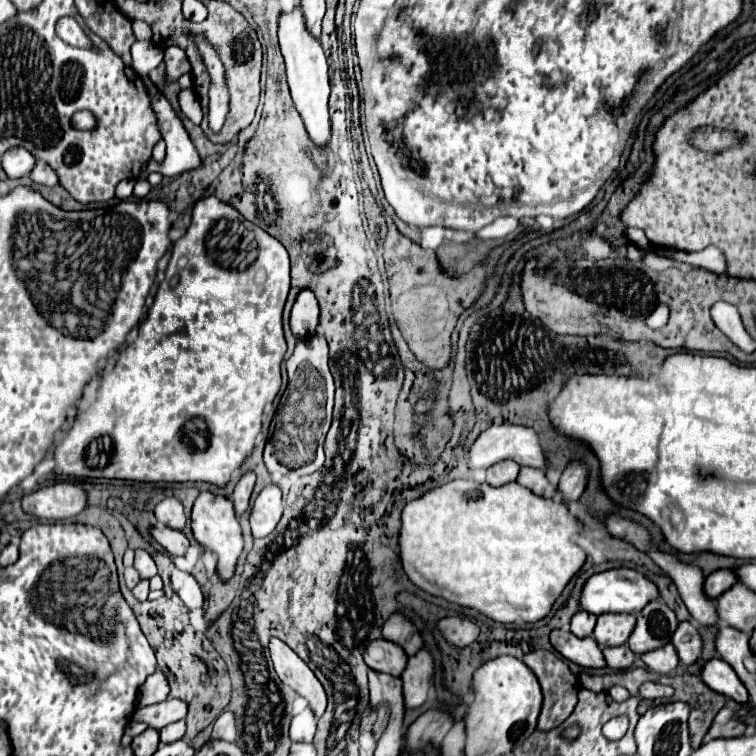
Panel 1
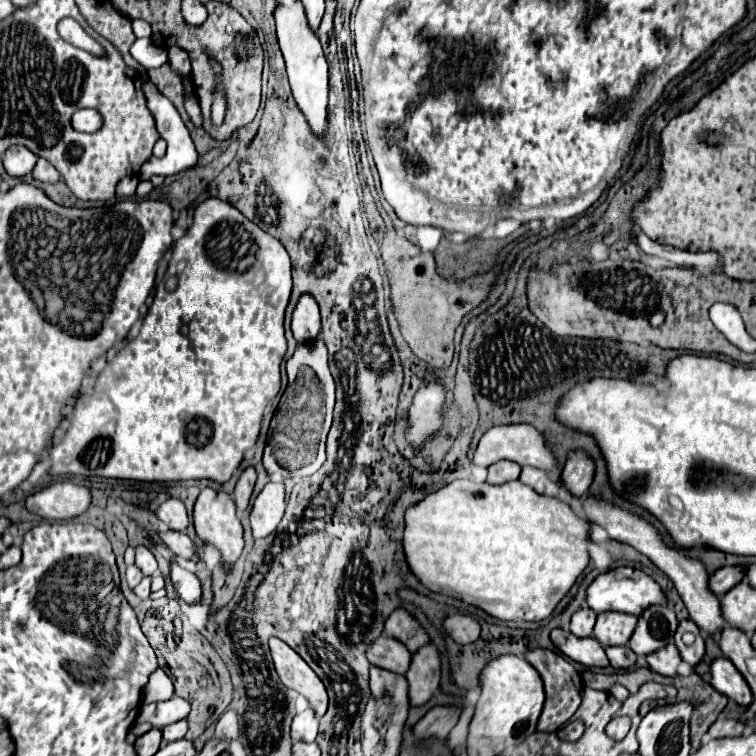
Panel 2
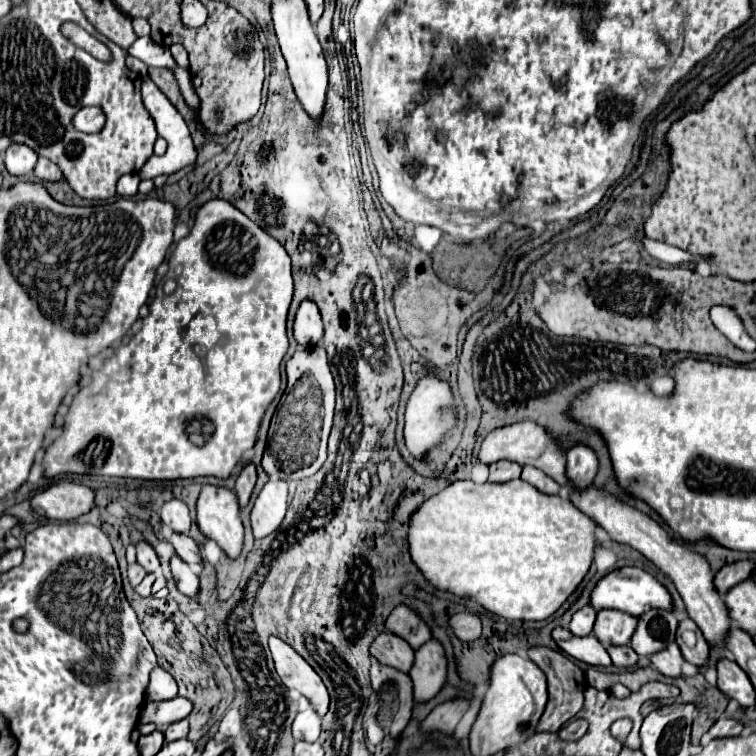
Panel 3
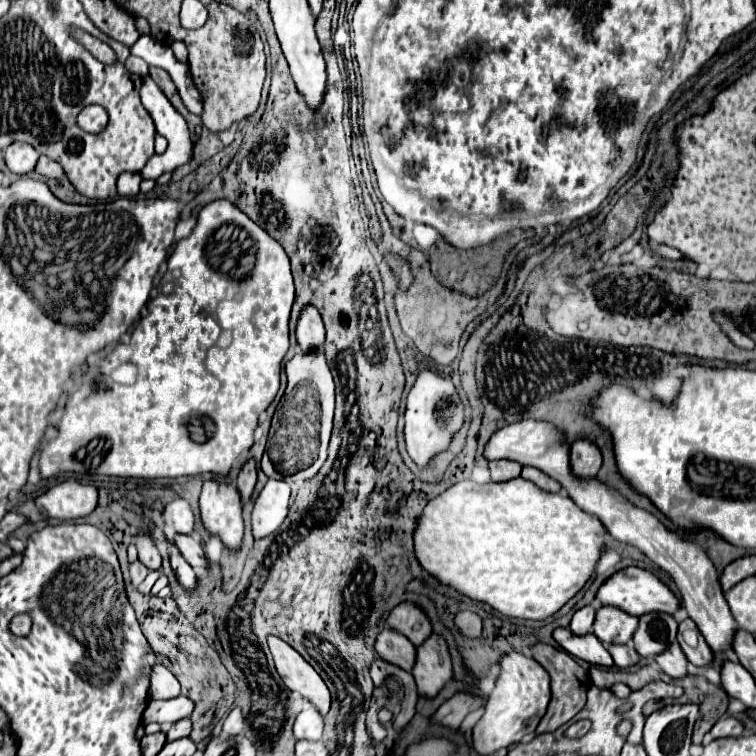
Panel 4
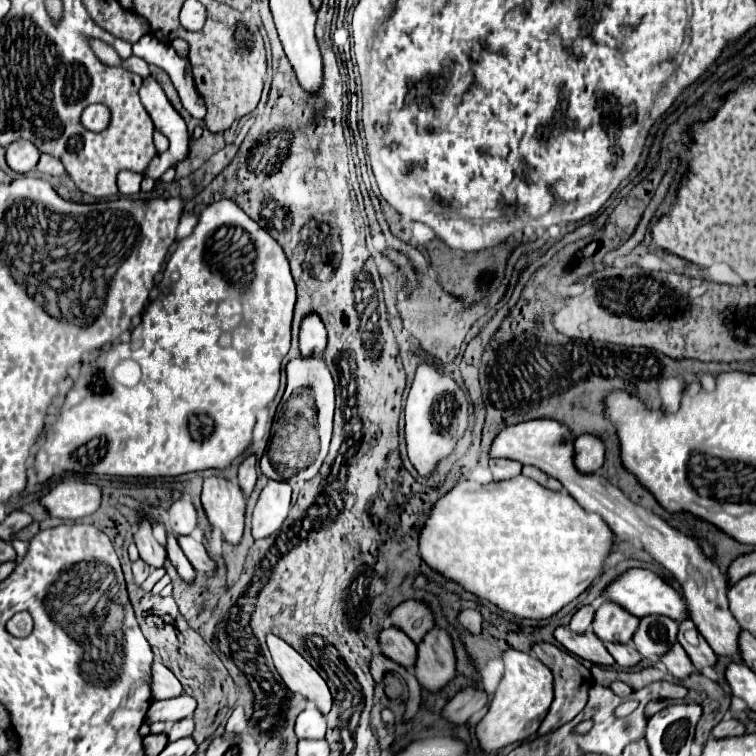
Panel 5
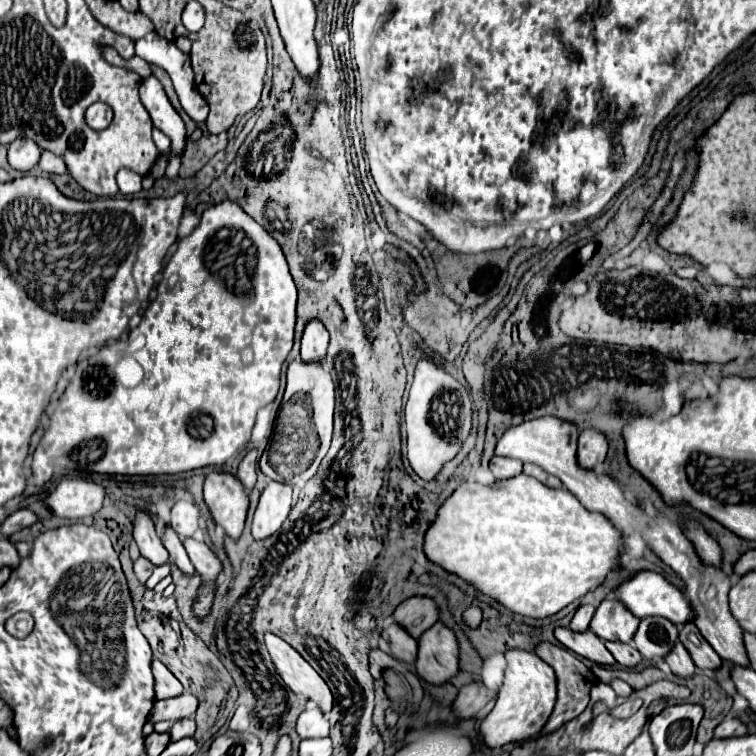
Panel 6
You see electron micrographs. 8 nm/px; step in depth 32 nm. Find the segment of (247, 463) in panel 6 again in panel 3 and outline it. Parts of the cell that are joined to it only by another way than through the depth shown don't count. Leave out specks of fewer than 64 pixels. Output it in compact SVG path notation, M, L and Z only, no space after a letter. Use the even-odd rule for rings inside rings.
M246 464L236 480L236 496L240 500L240 508L244 508L250 500L250 494L254 490L256 484L256 466L254 464Z

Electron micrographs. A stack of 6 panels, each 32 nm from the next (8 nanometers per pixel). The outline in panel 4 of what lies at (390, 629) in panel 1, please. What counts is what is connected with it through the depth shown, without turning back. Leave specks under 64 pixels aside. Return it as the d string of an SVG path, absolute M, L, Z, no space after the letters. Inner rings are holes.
M402 602L398 604L390 616L388 616L388 626L404 634L414 646L420 646L428 634L432 632L432 624L424 610L412 602Z

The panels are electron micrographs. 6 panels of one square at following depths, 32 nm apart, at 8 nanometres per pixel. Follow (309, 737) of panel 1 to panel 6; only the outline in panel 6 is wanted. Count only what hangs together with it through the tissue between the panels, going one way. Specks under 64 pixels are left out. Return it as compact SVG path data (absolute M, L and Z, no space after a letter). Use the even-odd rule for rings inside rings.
M308 708L300 714L296 730L300 738L324 738L330 734L330 722L320 708Z

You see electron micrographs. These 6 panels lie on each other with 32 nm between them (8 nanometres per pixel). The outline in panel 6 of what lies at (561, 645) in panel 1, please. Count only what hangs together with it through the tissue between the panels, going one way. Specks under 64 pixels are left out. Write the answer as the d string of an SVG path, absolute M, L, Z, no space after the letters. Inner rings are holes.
M556 628L554 634L568 650L572 650L578 656L584 656L596 664L608 664L608 666L616 664L614 656L606 650L604 642L592 630L578 634L578 632L572 632L570 628Z

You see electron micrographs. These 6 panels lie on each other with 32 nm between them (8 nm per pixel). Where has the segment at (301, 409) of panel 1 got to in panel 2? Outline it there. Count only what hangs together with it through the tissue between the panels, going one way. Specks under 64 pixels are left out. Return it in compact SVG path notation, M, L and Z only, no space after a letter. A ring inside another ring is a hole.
M322 340L298 346L294 356L286 362L288 388L284 412L276 412L270 426L268 444L264 450L264 466L270 474L284 468L294 472L306 466L306 476L314 474L326 460L326 436L332 426L334 410L334 378L328 368L328 352Z

